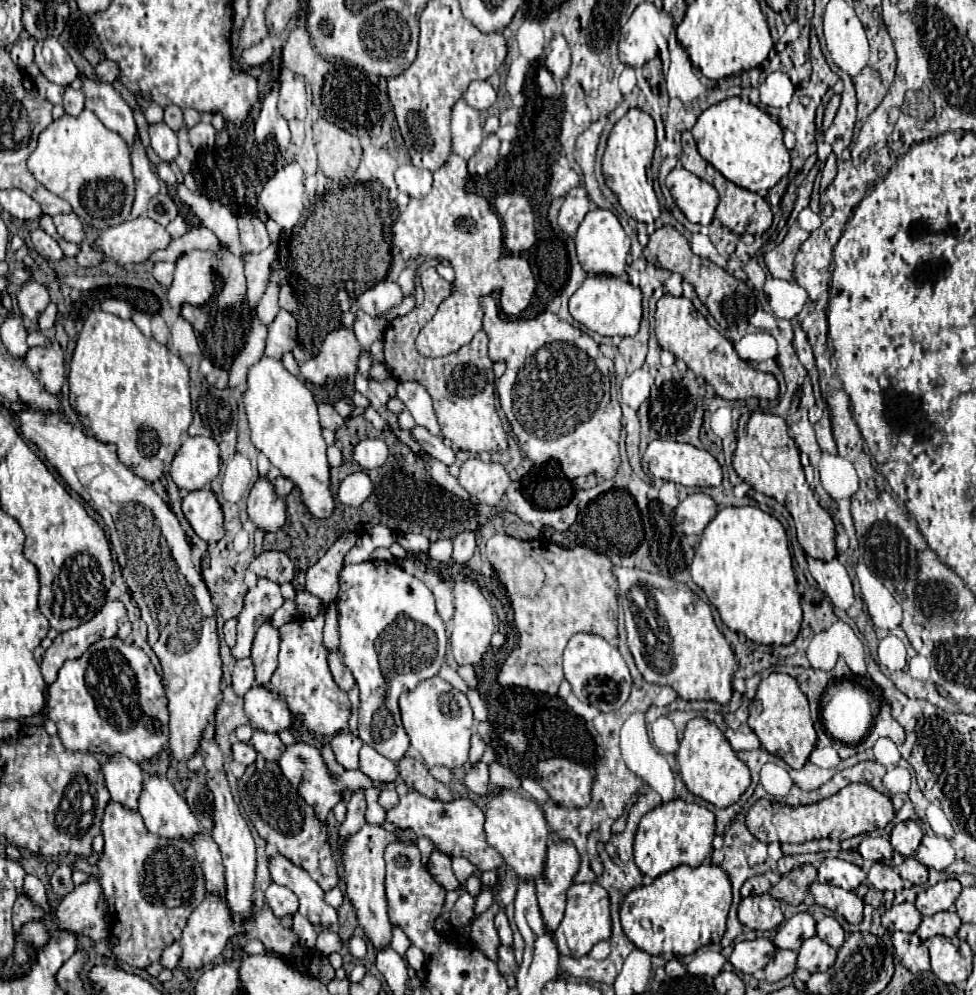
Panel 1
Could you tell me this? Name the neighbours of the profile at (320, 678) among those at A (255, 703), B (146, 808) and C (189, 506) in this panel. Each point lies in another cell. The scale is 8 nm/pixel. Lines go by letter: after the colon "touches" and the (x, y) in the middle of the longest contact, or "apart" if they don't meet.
A: touches (284, 698)
B: apart
C: apart

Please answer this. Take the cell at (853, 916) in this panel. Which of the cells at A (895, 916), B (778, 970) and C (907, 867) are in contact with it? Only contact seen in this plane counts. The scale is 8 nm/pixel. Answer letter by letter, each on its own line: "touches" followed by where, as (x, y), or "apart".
A: apart
B: apart
C: apart

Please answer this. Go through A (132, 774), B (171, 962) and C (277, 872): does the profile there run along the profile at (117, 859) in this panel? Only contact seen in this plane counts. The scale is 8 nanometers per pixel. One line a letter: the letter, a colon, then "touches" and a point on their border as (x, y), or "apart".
A: touches (123, 804)
B: touches (166, 947)
C: apart

